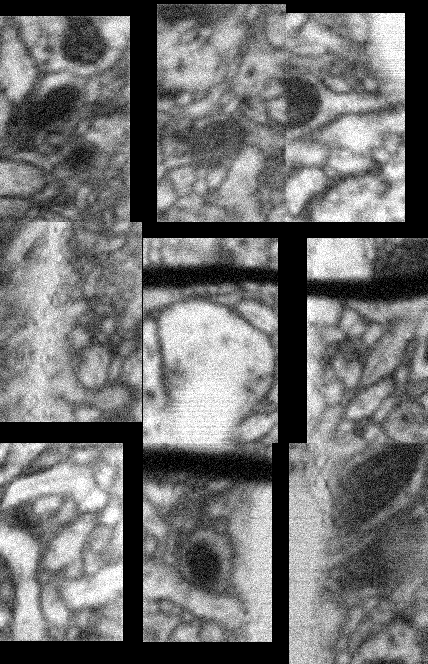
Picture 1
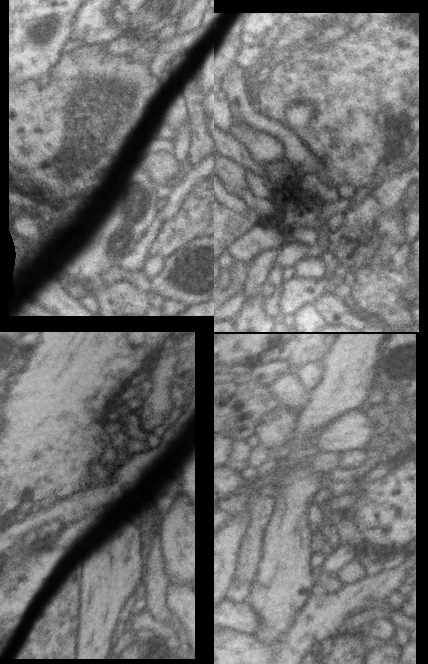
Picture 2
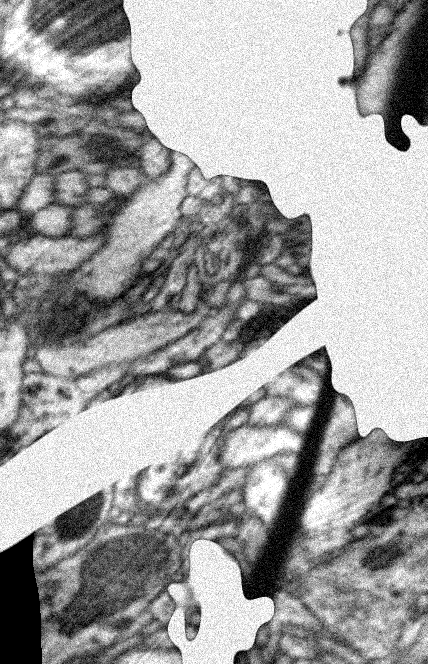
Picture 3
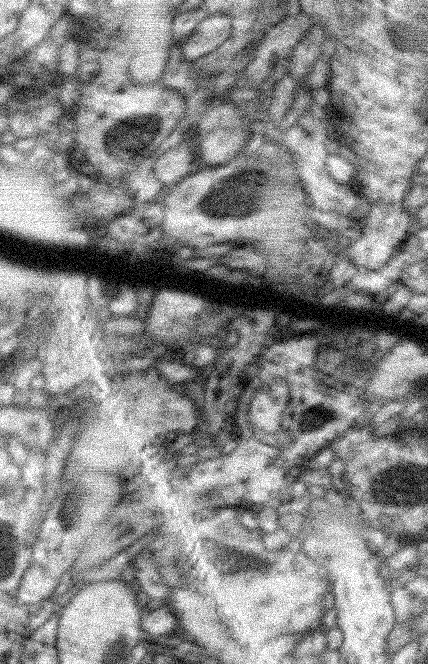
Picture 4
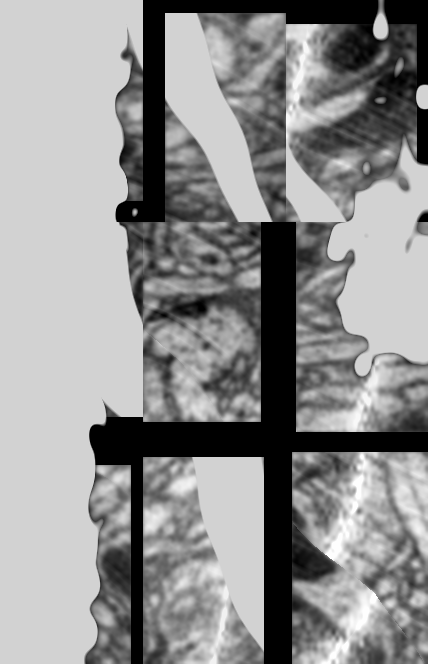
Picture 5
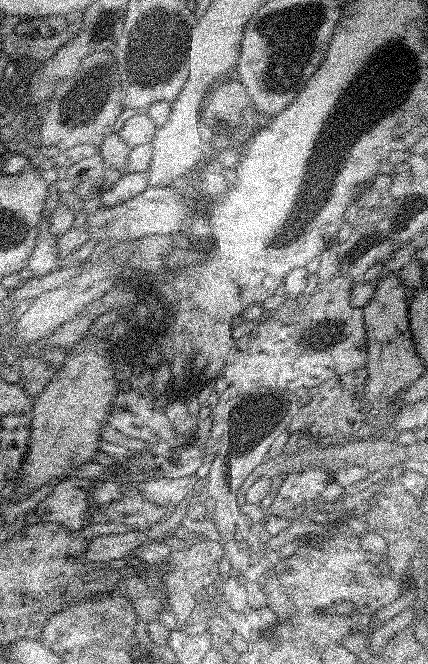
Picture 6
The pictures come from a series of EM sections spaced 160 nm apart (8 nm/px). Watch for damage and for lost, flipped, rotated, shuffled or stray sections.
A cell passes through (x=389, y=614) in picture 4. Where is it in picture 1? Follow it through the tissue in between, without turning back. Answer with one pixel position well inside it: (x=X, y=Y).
(x=339, y=256)

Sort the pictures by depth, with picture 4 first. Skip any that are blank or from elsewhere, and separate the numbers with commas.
4, 5, 1, 3, 2, 6

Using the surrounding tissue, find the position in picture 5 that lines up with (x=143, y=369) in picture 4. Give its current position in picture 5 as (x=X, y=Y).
(x=221, y=306)

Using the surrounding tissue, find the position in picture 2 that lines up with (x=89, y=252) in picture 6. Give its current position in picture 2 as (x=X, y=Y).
(x=256, y=466)

